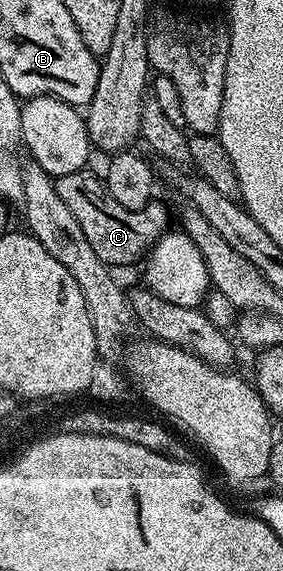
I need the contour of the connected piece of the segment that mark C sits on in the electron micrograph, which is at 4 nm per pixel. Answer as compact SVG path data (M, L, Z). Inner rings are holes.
M86 169L56 176L57 192L63 199L63 205L67 205L67 209L71 209L75 216L75 221L79 221L99 261L103 261L111 269L118 269L117 267L125 267L136 259L137 262L144 260L149 254L149 248L157 243L157 238L170 230L168 209L158 201L151 201L138 211L123 209L123 205L119 205L119 201L109 195L104 182L98 176L96 179L91 171Z

